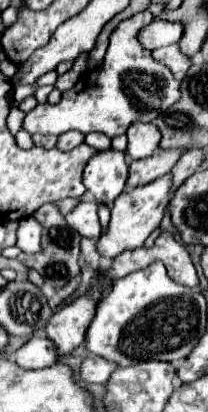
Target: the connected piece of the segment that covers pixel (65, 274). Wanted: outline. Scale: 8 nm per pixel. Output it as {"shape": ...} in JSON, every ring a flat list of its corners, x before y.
{"shape":[[44,204,40,206,40,210,36,210,34,218,38,218,38,222,44,222,44,234,42,234,42,242,44,242,44,250,40,254,22,254,20,260,28,266,34,268,36,272,42,274,42,278,46,280,46,284,54,286,56,290,66,286,72,278,76,278,80,274,80,266,78,266,78,256,80,256,80,234,76,230,68,230,68,224,64,220,64,216,60,214,60,210,56,208,56,204]]}

